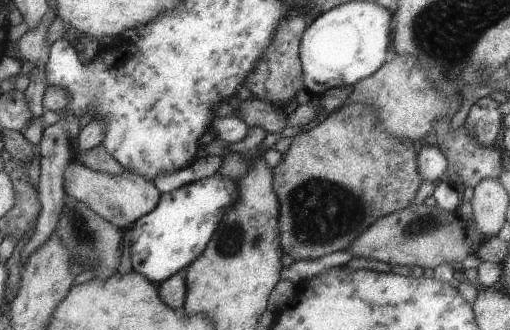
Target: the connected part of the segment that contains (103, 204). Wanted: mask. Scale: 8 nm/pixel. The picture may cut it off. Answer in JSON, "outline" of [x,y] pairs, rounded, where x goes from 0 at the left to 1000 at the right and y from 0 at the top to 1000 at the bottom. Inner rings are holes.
{"outline":[[[153,473],[141,488],[141,500],[129,512],[125,542],[129,542],[129,579],[139,597],[175,615],[188,645],[196,645],[235,691],[251,688],[273,658],[294,645],[314,609],[316,582],[300,548],[290,548],[290,542],[251,518],[239,530],[200,524],[200,518],[169,506]]]}

